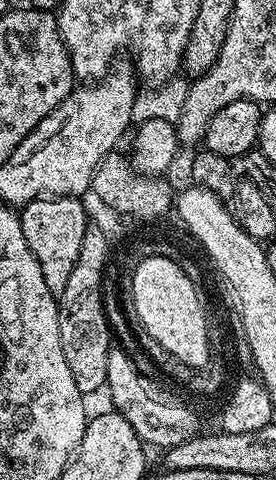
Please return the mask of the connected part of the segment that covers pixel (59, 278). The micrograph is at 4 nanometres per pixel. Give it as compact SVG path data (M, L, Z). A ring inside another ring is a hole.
M70 194L40 196L18 211L21 232L25 232L25 240L29 240L29 248L33 256L37 256L37 264L41 264L41 276L45 276L49 292L56 296L65 292L65 283L69 281L73 264L77 264L81 252L81 240L85 240L89 228L83 201L82 197Z

